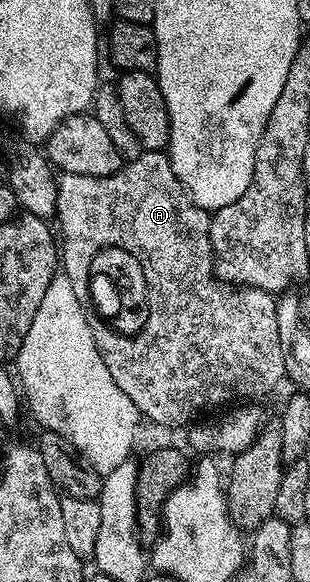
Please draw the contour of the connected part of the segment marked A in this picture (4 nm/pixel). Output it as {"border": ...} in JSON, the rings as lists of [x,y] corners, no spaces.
{"border":[[[143,151],[136,158],[123,162],[122,167],[116,173],[108,177],[84,177],[83,175],[68,175],[65,173],[57,176],[58,180],[58,210],[56,212],[56,223],[62,226],[60,231],[60,267],[72,281],[72,290],[76,292],[76,297],[80,305],[89,308],[90,304],[90,266],[96,257],[96,253],[105,247],[119,247],[128,249],[136,261],[144,269],[144,277],[148,281],[148,293],[150,294],[150,316],[146,318],[146,323],[141,331],[136,335],[123,335],[121,331],[115,329],[109,322],[106,323],[97,317],[91,318],[90,328],[92,329],[92,341],[96,341],[96,349],[100,349],[100,357],[104,357],[104,365],[108,365],[108,373],[112,373],[112,381],[120,385],[124,393],[128,393],[128,401],[136,405],[139,416],[151,419],[154,423],[159,423],[162,427],[178,427],[181,423],[186,423],[197,411],[206,411],[209,407],[222,407],[225,403],[230,403],[233,399],[238,401],[258,401],[261,395],[266,395],[278,382],[286,379],[286,366],[284,365],[284,349],[280,349],[280,329],[276,325],[276,305],[278,299],[269,291],[261,291],[255,287],[235,287],[227,285],[217,278],[214,273],[214,254],[212,253],[212,241],[210,240],[210,217],[211,212],[205,211],[187,195],[186,190],[180,185],[176,173],[172,173],[170,157],[166,151]]]}

